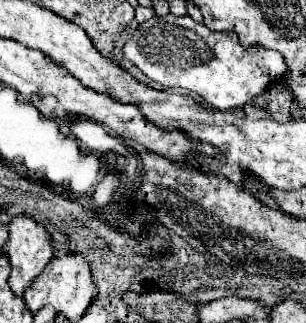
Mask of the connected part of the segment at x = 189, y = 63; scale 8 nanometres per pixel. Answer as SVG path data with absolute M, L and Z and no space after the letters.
M154 16L142 24L138 24L134 38L128 38L126 44L120 48L122 56L132 62L150 82L162 88L178 88L186 92L194 92L202 98L202 102L216 110L234 110L242 108L248 100L256 98L268 84L280 82L282 72L286 72L284 58L276 50L266 48L244 48L236 40L234 32L214 32L204 24L192 20L190 16Z

